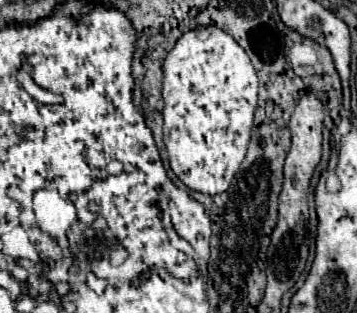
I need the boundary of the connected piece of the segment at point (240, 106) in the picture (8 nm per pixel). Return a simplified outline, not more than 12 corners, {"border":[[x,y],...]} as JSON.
{"border":[[216,26],[163,64],[164,144],[196,192],[228,190],[258,78]]}

